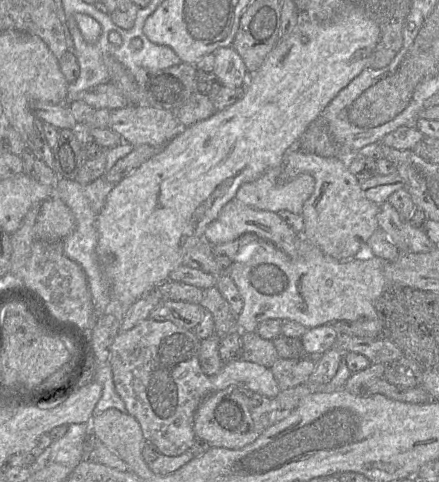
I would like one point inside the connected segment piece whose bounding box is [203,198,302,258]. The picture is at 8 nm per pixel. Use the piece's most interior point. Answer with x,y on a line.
235,219

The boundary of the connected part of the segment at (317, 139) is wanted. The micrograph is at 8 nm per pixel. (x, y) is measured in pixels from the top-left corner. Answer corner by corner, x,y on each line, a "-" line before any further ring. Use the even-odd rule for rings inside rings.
323,115
313,120
297,141
299,149
322,157
340,157
340,149
333,140

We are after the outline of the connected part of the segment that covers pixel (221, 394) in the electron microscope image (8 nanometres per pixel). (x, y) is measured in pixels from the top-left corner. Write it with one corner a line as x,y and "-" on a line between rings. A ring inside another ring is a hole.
228,387
206,396
194,413
193,430
196,438
206,441
211,447
240,449
254,442
268,426
268,411
271,398
244,390
239,387

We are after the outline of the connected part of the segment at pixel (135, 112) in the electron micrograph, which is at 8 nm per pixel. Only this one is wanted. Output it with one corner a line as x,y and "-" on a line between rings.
146,104
111,110
108,127
134,147
144,144
164,147
183,128
173,110

